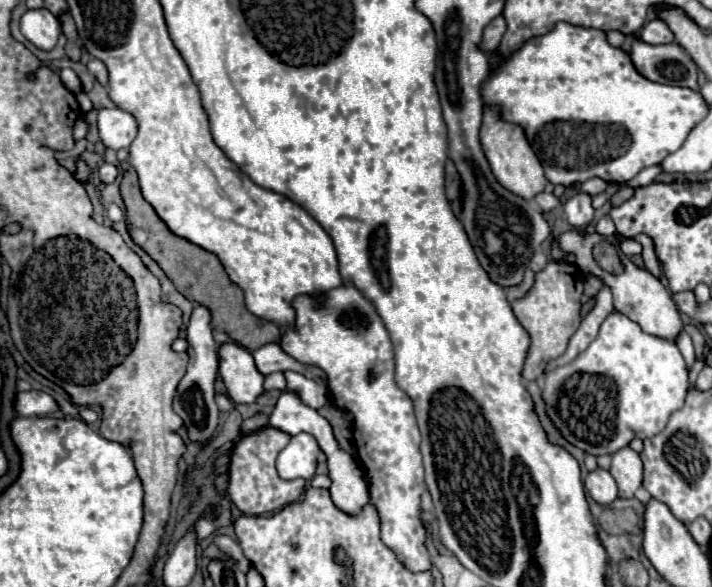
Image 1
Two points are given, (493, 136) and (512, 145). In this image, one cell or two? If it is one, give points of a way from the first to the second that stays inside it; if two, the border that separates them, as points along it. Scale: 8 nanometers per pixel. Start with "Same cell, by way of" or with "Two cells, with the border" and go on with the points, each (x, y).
Same cell, by way of (503, 141)

